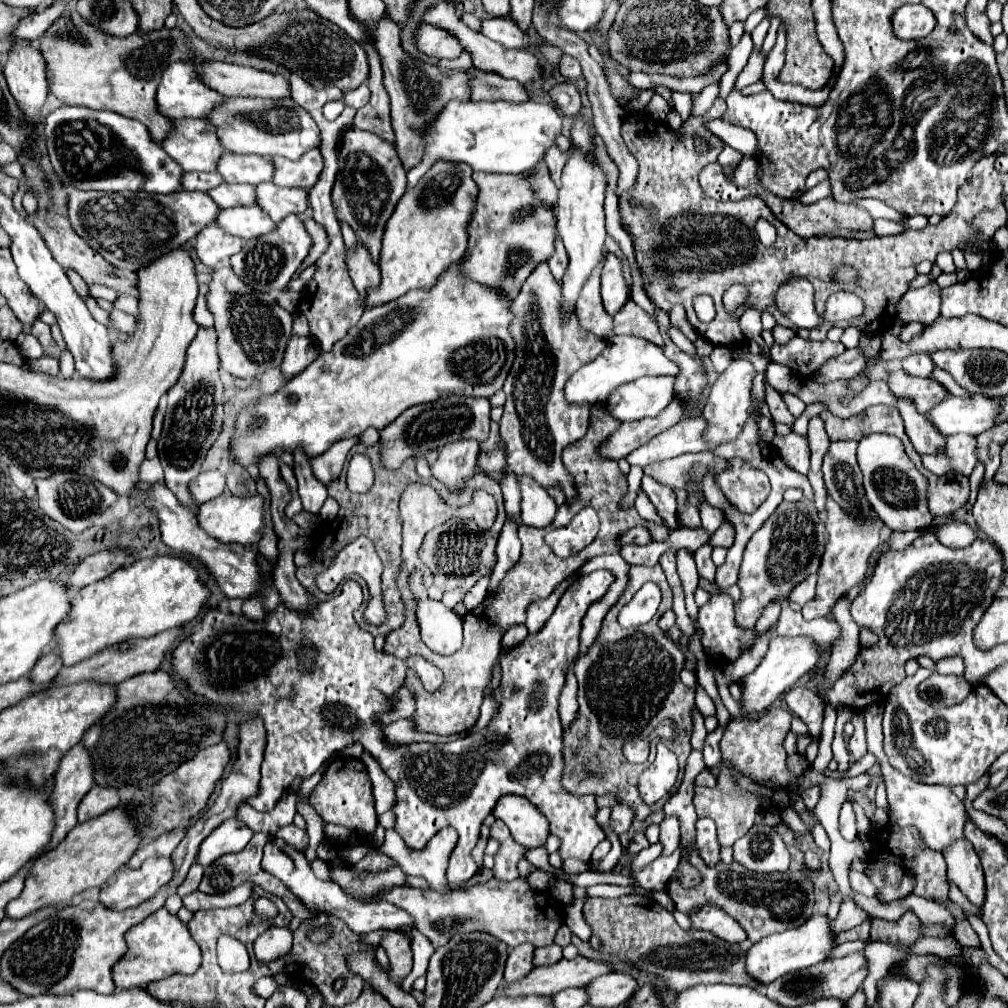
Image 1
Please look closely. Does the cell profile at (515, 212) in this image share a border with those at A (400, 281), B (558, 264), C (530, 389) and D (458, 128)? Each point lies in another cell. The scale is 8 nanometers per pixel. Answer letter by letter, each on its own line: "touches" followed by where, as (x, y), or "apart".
A: touches (472, 214)
B: touches (554, 250)
C: touches (528, 277)
D: touches (502, 173)

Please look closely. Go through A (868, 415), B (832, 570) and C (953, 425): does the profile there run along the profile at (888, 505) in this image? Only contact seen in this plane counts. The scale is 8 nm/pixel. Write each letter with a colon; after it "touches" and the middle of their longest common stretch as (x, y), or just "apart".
A: touches (903, 447)
B: touches (881, 520)
C: apart

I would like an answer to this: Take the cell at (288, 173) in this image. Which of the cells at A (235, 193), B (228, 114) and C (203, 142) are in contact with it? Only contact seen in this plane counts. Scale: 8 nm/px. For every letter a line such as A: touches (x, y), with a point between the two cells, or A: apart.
A: apart
B: touches (293, 159)
C: apart

